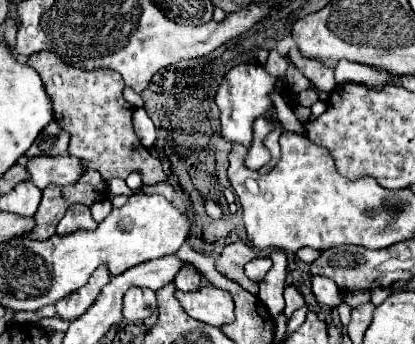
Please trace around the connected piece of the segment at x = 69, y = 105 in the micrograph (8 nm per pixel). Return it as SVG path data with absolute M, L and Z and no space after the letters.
M36 52L30 56L28 64L40 74L46 92L54 102L54 118L70 132L70 156L80 156L86 160L86 170L96 170L102 178L126 178L134 170L142 172L144 184L164 182L166 174L158 158L152 158L150 152L140 144L134 126L132 114L134 108L124 100L124 80L114 70L78 70L62 62L52 52Z

